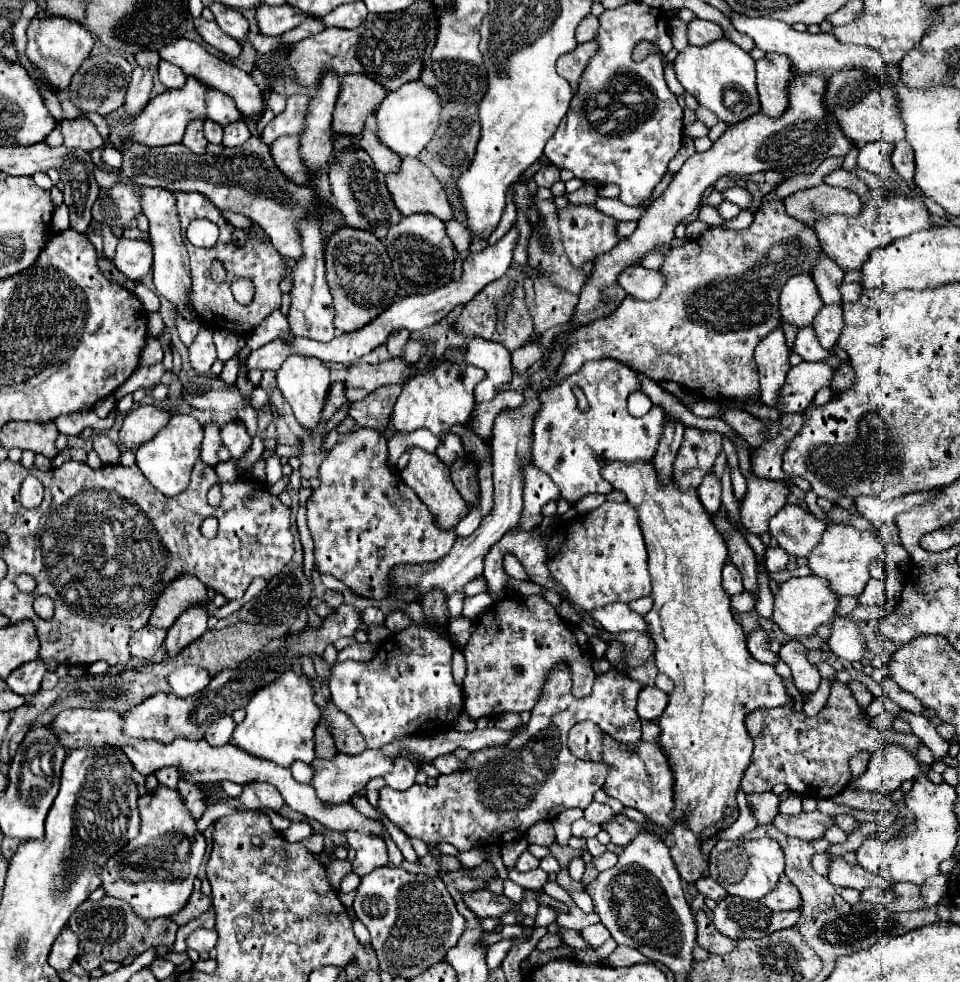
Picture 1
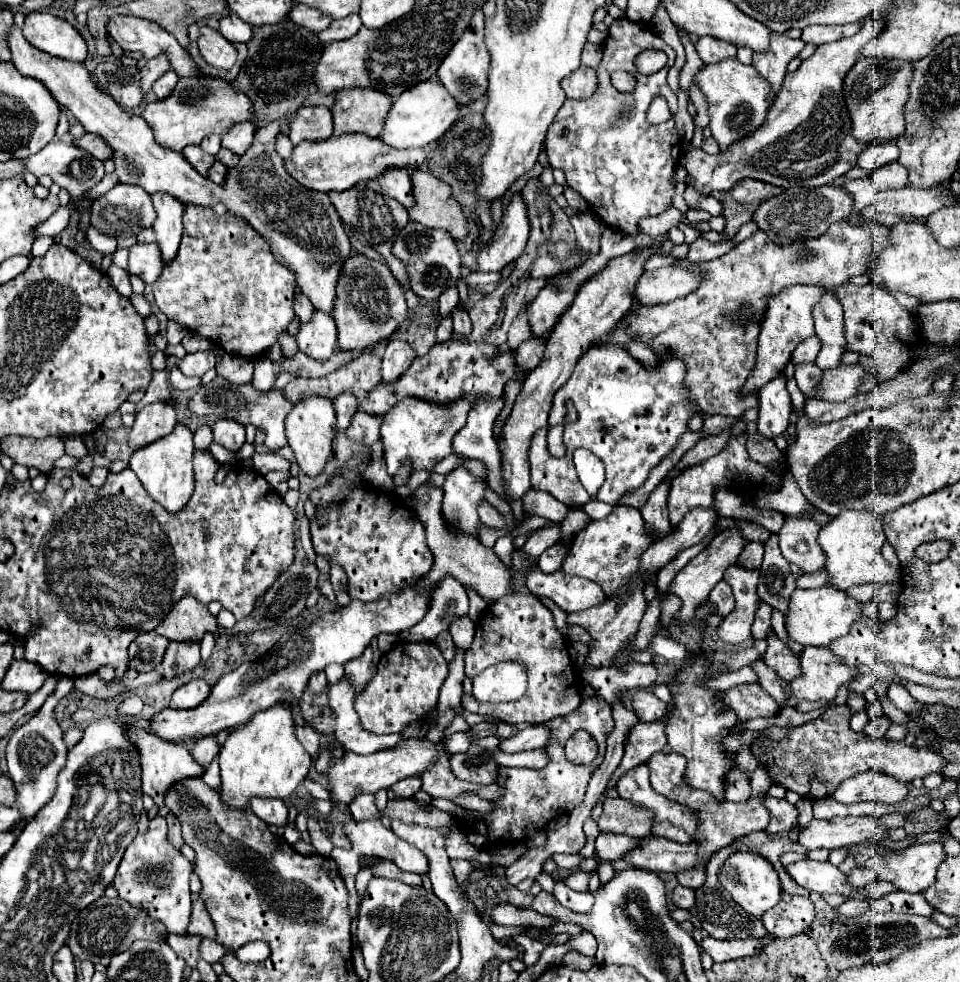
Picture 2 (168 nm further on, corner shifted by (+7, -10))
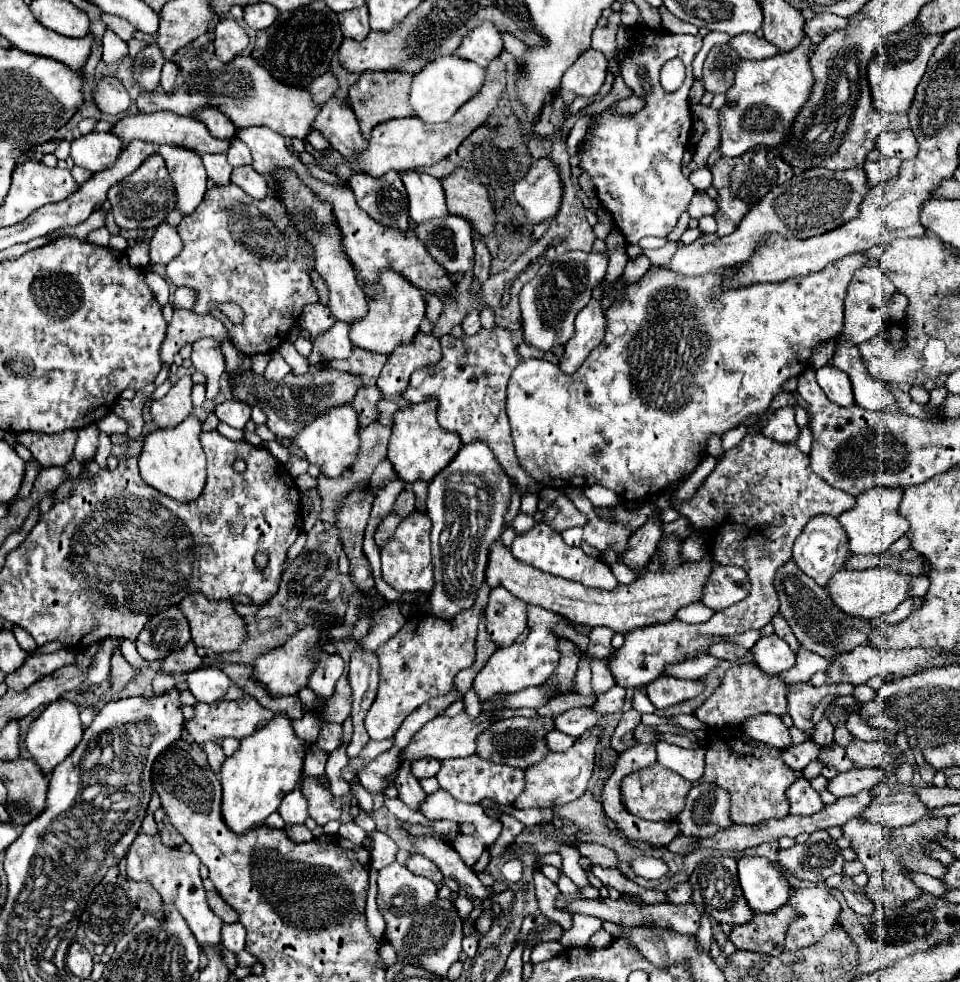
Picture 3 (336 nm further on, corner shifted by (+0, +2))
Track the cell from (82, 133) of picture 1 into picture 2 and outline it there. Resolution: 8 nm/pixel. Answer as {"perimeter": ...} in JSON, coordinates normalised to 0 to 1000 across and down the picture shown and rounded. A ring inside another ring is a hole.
{"perimeter":[[[89,136],[84,143],[78,145],[80,149],[89,151],[95,159],[103,161],[103,163],[111,163],[118,159],[118,151],[109,145],[109,141],[105,141],[103,136]]]}

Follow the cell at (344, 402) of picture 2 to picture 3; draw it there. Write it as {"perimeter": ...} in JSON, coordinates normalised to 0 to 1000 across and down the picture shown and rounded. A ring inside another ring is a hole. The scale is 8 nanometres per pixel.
{"perimeter":[[[379,393],[371,399],[369,407],[367,407],[367,415],[373,420],[373,432],[379,436],[383,432],[388,432],[394,424],[392,420],[392,409],[398,405],[398,399],[392,393]]]}

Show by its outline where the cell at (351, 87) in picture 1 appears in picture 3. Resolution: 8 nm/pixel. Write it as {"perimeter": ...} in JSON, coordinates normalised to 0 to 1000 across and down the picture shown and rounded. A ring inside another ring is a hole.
{"perimeter":[[[379,73],[373,84],[363,92],[363,106],[369,112],[375,134],[383,143],[388,128],[406,122],[406,120],[425,120],[429,118],[429,110],[425,108],[425,92],[429,86],[429,77],[421,73]]]}

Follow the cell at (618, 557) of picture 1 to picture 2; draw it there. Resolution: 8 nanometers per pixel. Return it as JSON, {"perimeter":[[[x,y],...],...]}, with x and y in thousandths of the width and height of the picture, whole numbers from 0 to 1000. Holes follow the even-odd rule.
{"perimeter":[[[641,515],[639,521],[628,530],[614,532],[597,550],[597,556],[586,572],[589,585],[599,585],[622,593],[630,607],[636,609],[645,597],[664,589],[666,568],[676,558],[678,548],[672,542],[668,521],[659,515]]]}

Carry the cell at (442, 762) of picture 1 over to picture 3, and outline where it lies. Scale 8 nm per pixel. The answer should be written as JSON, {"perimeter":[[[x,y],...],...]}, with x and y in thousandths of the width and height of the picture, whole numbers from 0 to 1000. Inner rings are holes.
{"perimeter":[[[535,729],[523,735],[517,735],[515,739],[508,739],[498,752],[496,752],[496,770],[500,768],[502,774],[517,776],[517,778],[529,778],[535,782],[550,782],[558,776],[563,776],[571,764],[567,758],[567,747],[575,743],[575,731],[544,731]]]}

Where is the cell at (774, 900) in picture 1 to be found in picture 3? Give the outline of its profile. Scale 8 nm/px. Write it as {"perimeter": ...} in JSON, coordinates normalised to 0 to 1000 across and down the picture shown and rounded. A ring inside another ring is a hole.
{"perimeter":[[[831,904],[821,921],[829,927],[829,935],[819,947],[819,965],[831,967],[852,959],[865,945],[873,941],[875,921],[860,904]]]}

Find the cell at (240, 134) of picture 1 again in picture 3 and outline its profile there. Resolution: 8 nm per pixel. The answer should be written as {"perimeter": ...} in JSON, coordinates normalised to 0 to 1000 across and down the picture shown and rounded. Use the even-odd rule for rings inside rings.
{"perimeter":[[[246,138],[240,143],[240,151],[238,151],[235,159],[238,159],[240,169],[254,169],[254,167],[263,165],[258,149],[250,141],[246,141]]]}

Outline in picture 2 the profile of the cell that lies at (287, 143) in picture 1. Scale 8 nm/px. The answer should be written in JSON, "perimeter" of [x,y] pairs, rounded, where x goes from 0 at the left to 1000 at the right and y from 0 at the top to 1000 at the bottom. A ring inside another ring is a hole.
{"perimeter":[[[357,136],[336,145],[314,145],[307,149],[305,159],[297,163],[297,171],[318,191],[332,196],[355,196],[368,191],[372,185],[391,183],[395,177],[407,171],[436,171],[455,149],[457,145],[434,153],[414,153],[397,145],[397,141],[384,141],[382,136]]]}

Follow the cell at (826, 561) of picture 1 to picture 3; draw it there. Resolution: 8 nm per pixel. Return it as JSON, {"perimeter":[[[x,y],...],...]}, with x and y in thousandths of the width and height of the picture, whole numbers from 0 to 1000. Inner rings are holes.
{"perimeter":[[[913,495],[908,499],[902,499],[892,507],[892,515],[879,523],[873,525],[873,532],[883,544],[885,550],[885,562],[896,566],[917,566],[923,562],[929,552],[933,552],[938,546],[944,544],[946,532],[935,523],[935,513],[940,509],[940,499],[925,499],[921,495]]]}

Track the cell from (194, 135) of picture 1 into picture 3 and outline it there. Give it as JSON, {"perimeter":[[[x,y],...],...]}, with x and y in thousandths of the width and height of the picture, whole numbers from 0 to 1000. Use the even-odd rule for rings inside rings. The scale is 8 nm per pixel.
{"perimeter":[[[210,157],[210,167],[225,187],[240,187],[242,169],[235,165],[235,157]]]}

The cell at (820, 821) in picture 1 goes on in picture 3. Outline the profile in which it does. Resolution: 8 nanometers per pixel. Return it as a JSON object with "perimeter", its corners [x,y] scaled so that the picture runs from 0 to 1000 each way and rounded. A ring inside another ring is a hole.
{"perimeter":[[[922,797],[914,798],[913,808],[908,811],[908,817],[900,827],[894,831],[900,837],[917,839],[923,843],[938,843],[948,841],[950,837],[965,831],[967,823],[956,815],[954,809],[948,807],[925,808]]]}

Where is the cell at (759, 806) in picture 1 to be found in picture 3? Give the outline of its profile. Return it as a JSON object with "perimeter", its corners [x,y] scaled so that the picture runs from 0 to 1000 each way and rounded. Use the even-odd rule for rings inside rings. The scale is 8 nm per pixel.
{"perimeter":[[[831,792],[819,804],[819,815],[823,819],[823,829],[835,829],[835,831],[846,831],[854,827],[858,821],[854,815],[854,809],[838,792]]]}

